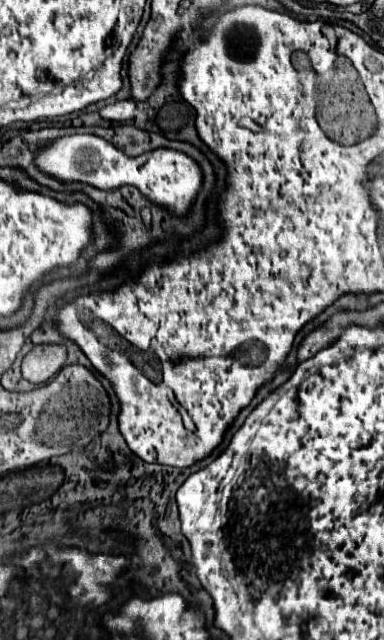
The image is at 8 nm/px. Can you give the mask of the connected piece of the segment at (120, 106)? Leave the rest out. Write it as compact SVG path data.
M116 101L106 105L100 115L110 121L132 121L136 113L136 103L134 101Z

